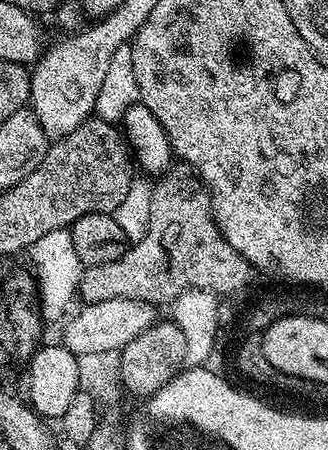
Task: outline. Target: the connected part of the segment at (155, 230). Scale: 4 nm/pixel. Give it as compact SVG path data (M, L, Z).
M178 161L167 167L150 188L150 220L146 236L127 246L118 260L86 267L78 282L78 295L83 304L112 301L112 297L128 297L134 301L155 305L161 303L170 305L177 295L191 289L212 291L219 297L237 296L240 285L246 281L246 277L248 277L246 263L242 261L240 253L232 249L232 245L228 245L228 241L220 233L218 222L214 220L214 205L210 201L206 184L198 178L194 168Z

